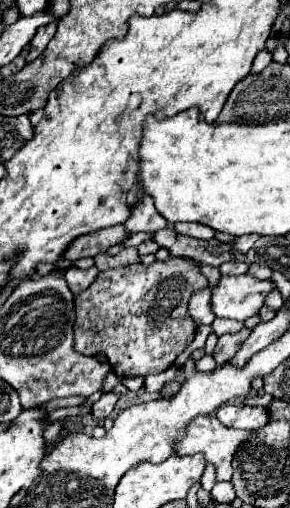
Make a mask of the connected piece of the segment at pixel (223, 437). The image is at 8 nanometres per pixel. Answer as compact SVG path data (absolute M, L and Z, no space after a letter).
M203 415L191 421L187 427L187 437L177 445L175 453L195 455L203 453L205 459L215 465L217 481L229 481L233 467L231 461L237 449L249 441L253 431L225 427L217 421L215 415Z

